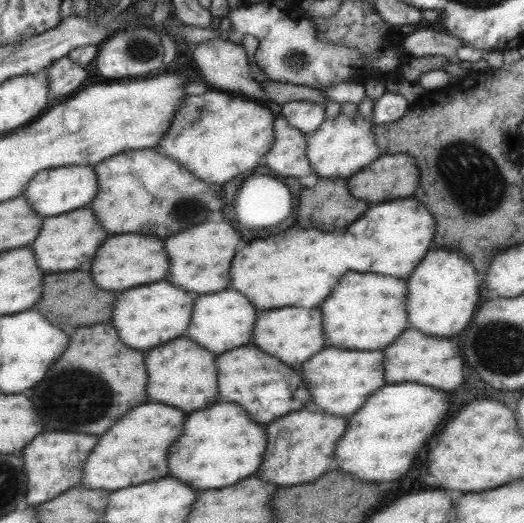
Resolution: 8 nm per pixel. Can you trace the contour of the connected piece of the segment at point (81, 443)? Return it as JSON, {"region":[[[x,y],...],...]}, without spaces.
{"region":[[[40,433],[24,449],[24,471],[28,475],[28,493],[26,501],[30,505],[46,503],[70,488],[81,485],[82,467],[86,455],[96,447],[98,437],[86,433]]]}

